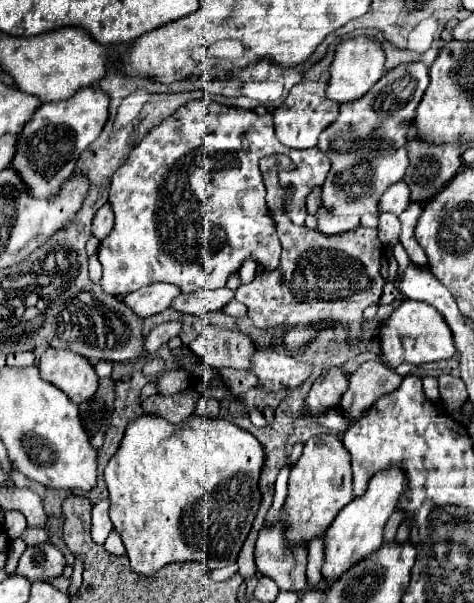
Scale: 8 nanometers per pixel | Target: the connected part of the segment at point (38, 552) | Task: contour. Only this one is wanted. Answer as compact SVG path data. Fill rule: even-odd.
M48 542L42 546L28 546L20 558L16 574L28 578L30 582L50 582L52 578L62 576L64 568L64 554Z

